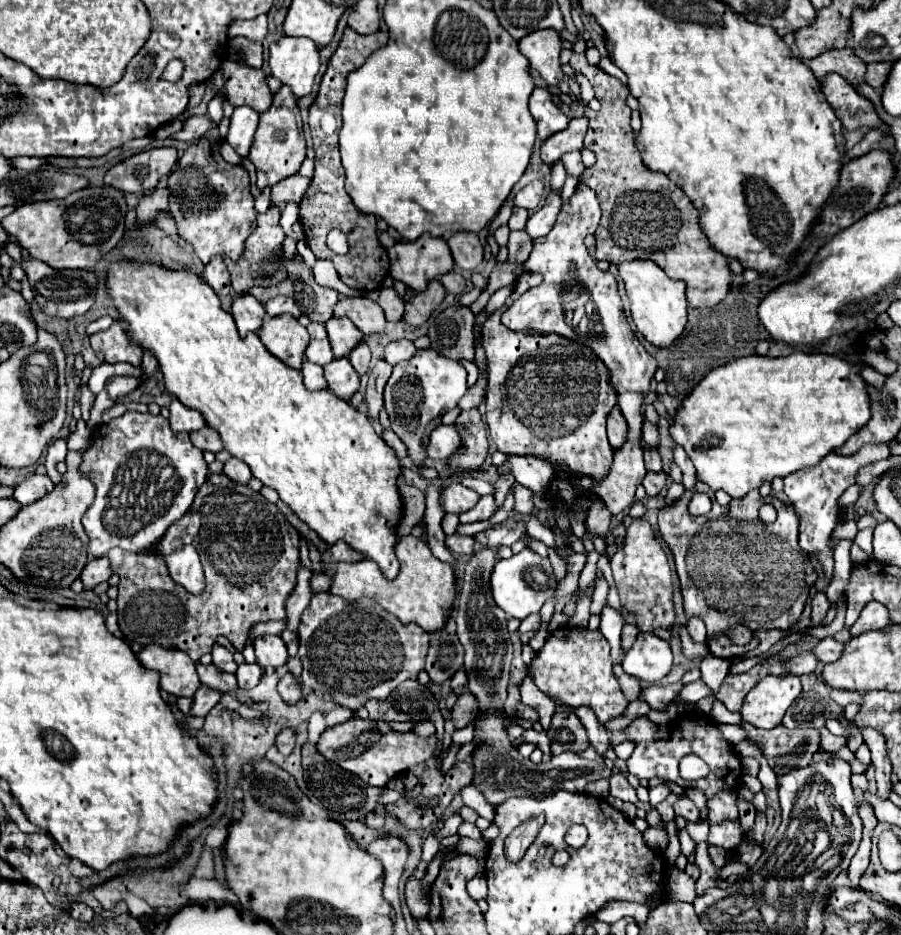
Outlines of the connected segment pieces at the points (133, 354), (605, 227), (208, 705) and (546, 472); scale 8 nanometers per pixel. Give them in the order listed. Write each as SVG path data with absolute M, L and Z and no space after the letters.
M114 322L108 330L90 336L90 344L96 352L104 352L106 362L130 362L132 366L142 364L142 348L134 344L126 332L124 322Z
M572 52L570 66L590 80L594 96L602 104L596 118L590 120L584 138L584 146L596 154L596 164L582 174L582 180L596 192L602 208L600 226L596 230L596 260L608 260L610 264L634 258L652 260L670 278L688 284L686 294L690 306L706 308L722 302L732 282L726 256L716 252L700 232L698 210L690 198L664 174L652 172L642 164L630 126L630 108L626 104L628 88L598 66L590 66L585 53Z
M198 688L194 694L194 706L192 706L192 716L206 716L222 698L222 692L212 690L212 688Z
M512 454L506 464L500 466L500 472L510 470L518 484L530 488L532 492L546 492L550 480L556 476L554 466L548 460L534 456L516 456Z

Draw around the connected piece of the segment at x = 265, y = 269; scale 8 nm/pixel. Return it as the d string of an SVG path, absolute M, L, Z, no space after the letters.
M272 206L268 212L260 214L260 226L252 232L252 236L246 240L246 250L240 256L238 262L232 262L228 256L224 258L224 264L232 276L232 288L240 292L248 292L254 286L276 286L282 278L288 276L288 270L282 262L282 242L286 234L280 226L280 208Z

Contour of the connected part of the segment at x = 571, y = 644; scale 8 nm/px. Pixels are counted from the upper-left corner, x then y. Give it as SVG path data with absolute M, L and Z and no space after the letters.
M562 628L550 634L542 652L532 662L532 674L536 686L546 696L554 696L554 700L562 700L562 704L570 706L590 704L590 708L594 708L594 714L602 722L622 716L628 706L620 684L612 672L608 640L600 634L600 630L592 632L578 628Z

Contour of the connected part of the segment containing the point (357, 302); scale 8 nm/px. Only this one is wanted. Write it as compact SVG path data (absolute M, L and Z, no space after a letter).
M342 298L334 306L334 316L336 318L350 318L352 324L362 332L362 334L376 334L384 332L384 312L378 306L378 302L372 302L368 298Z

